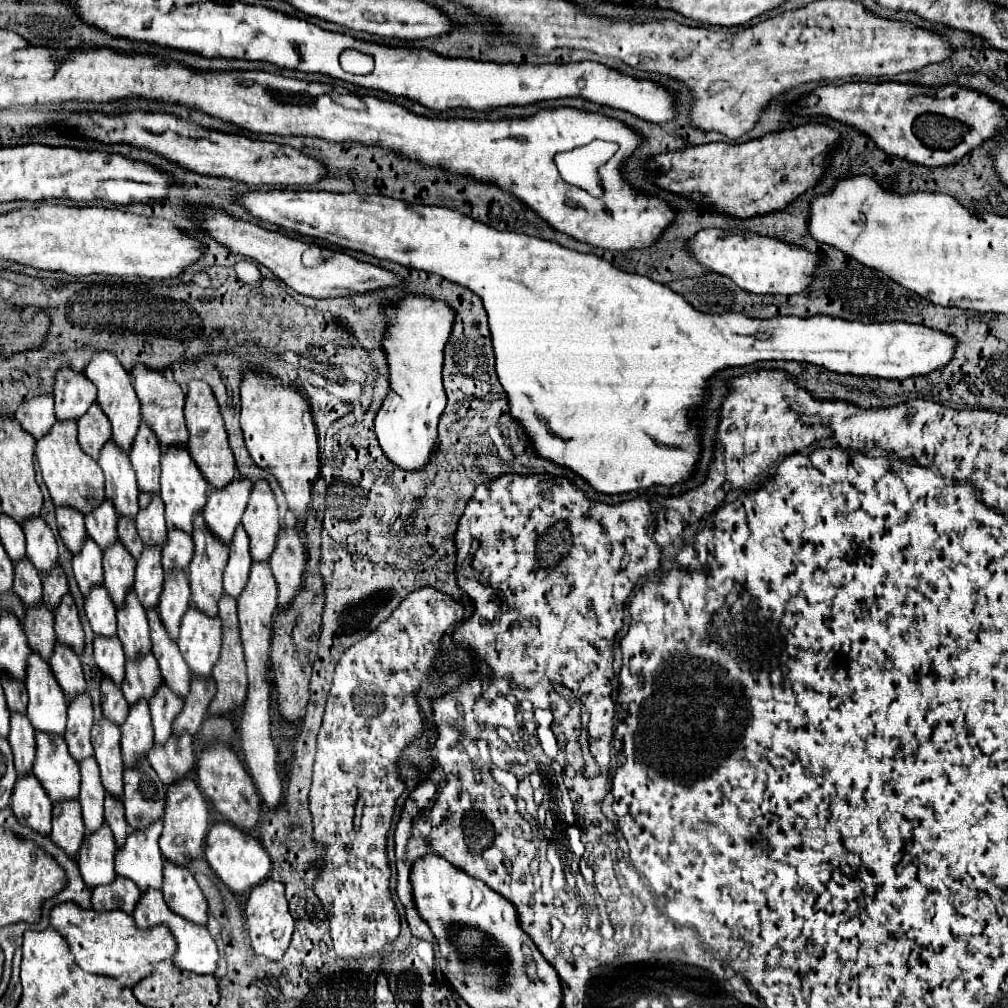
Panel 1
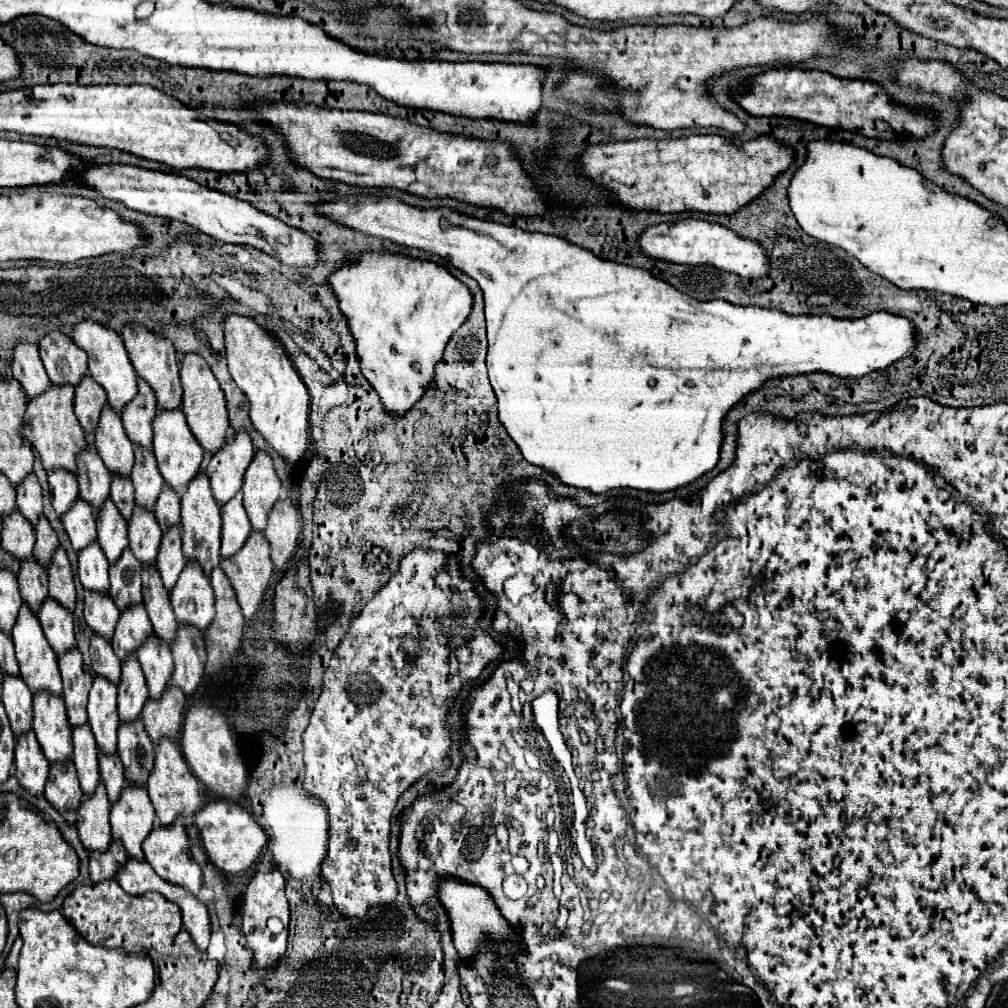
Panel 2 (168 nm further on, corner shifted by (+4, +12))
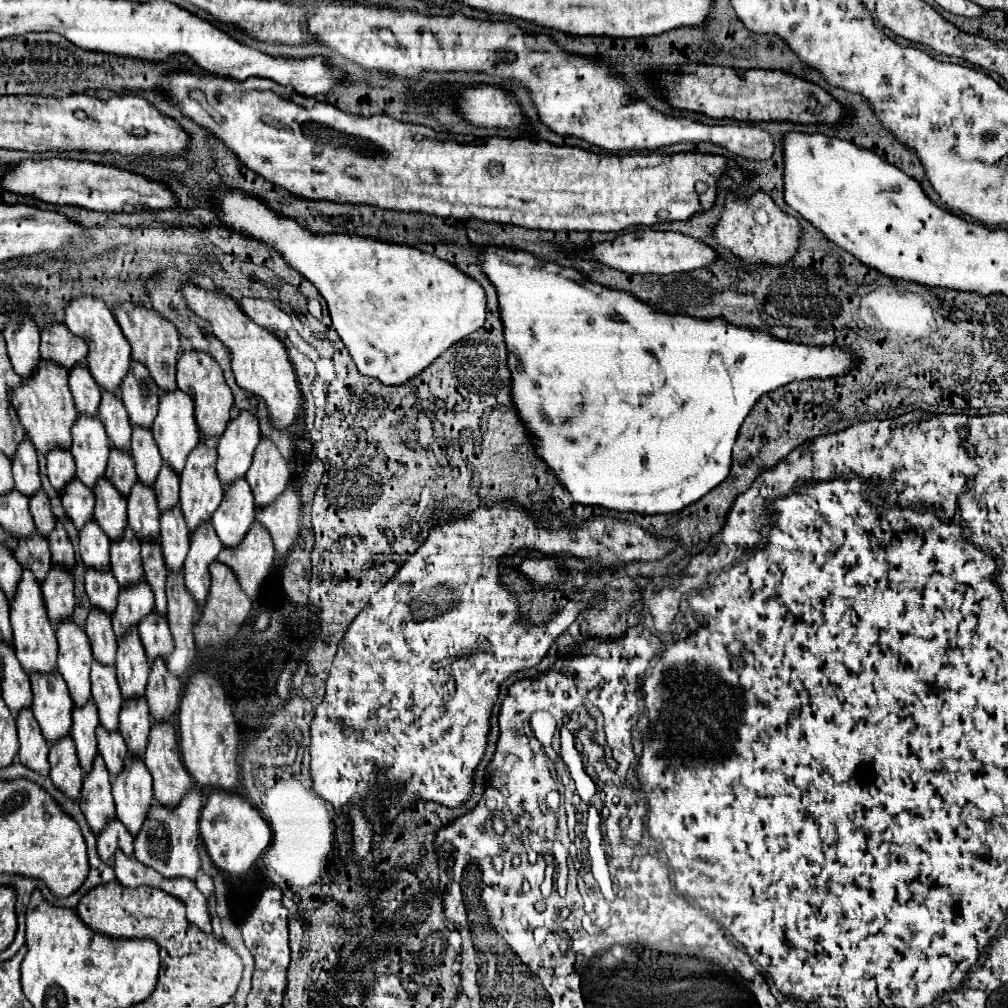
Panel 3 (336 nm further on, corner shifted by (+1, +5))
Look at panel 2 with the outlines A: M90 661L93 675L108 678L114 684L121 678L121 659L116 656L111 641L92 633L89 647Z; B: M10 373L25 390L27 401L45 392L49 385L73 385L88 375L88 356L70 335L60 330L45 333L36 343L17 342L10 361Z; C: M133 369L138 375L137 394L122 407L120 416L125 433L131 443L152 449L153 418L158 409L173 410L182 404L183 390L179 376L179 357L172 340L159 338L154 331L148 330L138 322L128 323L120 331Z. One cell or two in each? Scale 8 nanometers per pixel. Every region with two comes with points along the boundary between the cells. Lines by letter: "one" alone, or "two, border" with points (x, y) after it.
A: one
B: two, border (37, 342), (37, 353), (41, 364), (44, 372), (52, 382)
C: two, border (138, 377), (141, 377), (154, 392), (158, 408)

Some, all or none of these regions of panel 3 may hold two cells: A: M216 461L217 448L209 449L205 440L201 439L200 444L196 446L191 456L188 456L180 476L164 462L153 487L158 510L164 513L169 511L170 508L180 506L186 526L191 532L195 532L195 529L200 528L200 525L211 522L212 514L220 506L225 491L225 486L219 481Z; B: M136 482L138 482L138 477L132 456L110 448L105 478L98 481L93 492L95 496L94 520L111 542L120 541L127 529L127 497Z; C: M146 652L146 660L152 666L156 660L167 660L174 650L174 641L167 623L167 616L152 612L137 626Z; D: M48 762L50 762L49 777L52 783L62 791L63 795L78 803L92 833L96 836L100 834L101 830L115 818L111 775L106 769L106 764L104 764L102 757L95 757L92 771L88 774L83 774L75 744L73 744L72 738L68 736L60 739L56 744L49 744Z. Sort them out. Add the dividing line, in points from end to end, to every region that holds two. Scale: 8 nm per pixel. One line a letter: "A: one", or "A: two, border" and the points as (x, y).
A: two, border (179, 476), (179, 491), (179, 505)
B: two, border (104, 478), (115, 488), (126, 498)
C: one
D: two, border (83, 774), (83, 783), (77, 801)

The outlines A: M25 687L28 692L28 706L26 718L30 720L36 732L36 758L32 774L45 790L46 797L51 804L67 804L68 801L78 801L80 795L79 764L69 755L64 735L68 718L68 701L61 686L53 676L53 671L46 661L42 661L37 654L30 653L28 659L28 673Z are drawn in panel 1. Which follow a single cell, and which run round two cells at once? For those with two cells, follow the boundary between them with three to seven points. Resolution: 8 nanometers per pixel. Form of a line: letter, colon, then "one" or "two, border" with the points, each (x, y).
A: two, border (36, 733), (45, 732), (54, 736), (63, 735)

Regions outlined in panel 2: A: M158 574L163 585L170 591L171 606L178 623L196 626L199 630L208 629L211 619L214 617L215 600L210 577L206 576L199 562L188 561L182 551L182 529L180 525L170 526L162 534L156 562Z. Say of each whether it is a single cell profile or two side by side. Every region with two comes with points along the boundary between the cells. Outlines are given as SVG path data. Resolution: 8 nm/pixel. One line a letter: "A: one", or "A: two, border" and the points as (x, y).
A: two, border (188, 561), (180, 571), (170, 591)

